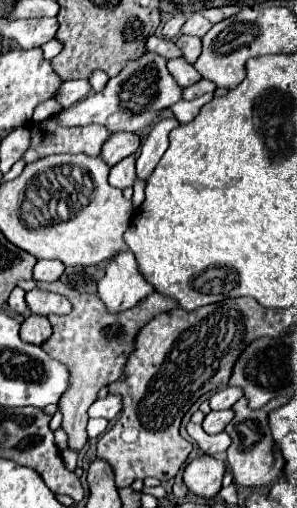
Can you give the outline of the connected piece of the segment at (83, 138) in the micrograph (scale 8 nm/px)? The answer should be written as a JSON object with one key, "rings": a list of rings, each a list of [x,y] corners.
{"rings":[[[52,115],[40,123],[28,123],[30,147],[22,155],[22,161],[32,163],[54,153],[84,153],[98,157],[102,143],[108,139],[108,131],[102,125],[62,127],[58,115]]]}

